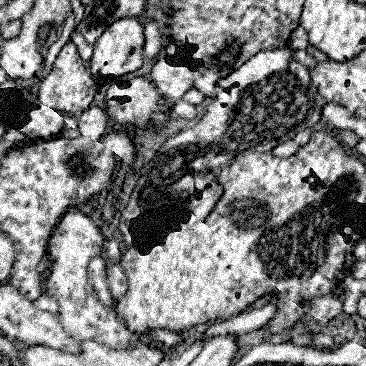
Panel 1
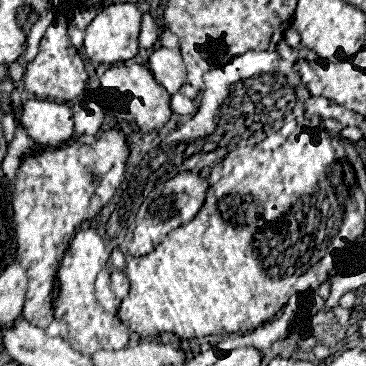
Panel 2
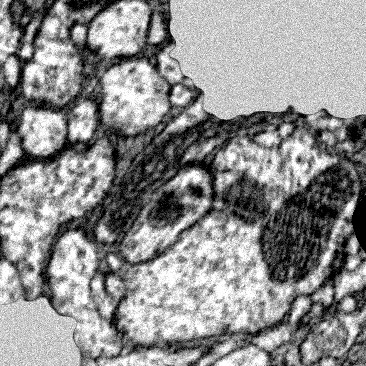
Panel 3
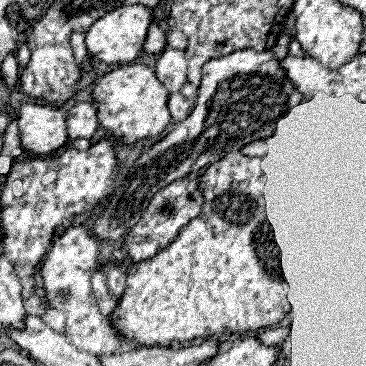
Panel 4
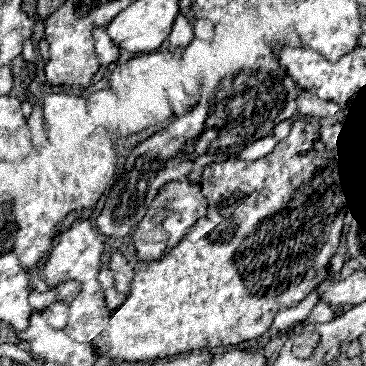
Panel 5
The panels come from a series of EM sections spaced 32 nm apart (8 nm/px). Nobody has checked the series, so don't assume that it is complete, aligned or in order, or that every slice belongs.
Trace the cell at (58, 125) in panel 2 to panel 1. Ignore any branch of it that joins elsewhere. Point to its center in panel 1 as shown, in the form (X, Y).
(41, 120)

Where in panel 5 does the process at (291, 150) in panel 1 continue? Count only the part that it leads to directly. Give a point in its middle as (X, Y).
(262, 148)

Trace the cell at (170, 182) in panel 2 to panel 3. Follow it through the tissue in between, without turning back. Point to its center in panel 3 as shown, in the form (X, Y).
(178, 204)

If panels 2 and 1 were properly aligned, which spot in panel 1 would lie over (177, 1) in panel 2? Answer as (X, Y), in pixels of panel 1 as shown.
(185, 10)

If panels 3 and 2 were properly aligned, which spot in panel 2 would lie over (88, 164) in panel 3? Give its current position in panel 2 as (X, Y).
(97, 158)

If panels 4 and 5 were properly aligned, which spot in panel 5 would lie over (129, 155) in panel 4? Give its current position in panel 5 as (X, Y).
(128, 143)

